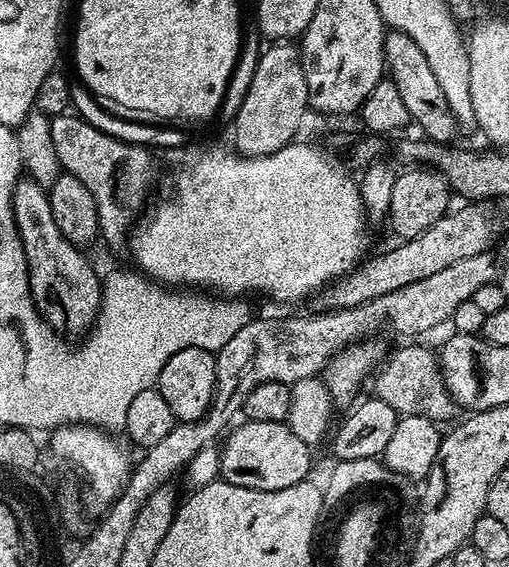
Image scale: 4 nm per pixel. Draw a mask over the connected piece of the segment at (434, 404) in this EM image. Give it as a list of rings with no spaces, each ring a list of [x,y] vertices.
[[[401,346],[390,353],[377,367],[371,378],[372,397],[383,400],[383,404],[391,404],[398,416],[423,416],[435,424],[442,424],[459,407],[447,392],[445,382],[441,378],[439,358],[425,346]]]

